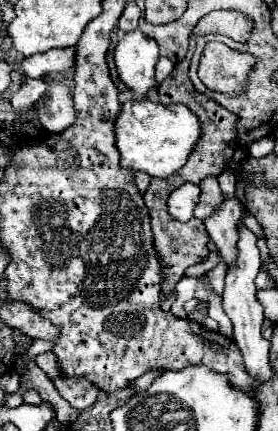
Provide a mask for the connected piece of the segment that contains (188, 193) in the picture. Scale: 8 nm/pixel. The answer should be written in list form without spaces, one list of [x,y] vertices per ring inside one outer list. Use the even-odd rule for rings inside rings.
[[[185,183],[179,189],[175,189],[167,201],[171,217],[175,217],[177,221],[189,221],[199,203],[199,195],[201,189],[195,183]]]

